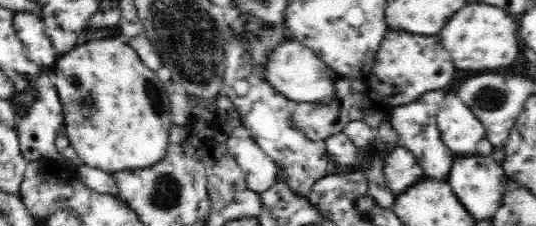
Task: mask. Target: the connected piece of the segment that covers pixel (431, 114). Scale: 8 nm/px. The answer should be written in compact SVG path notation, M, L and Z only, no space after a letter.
M437 91L437 93L425 93L425 97L409 103L409 105L394 106L390 122L398 135L397 146L408 149L416 157L424 175L431 179L447 180L453 162L458 155L444 144L437 127L436 115L443 99L445 99L445 93Z

